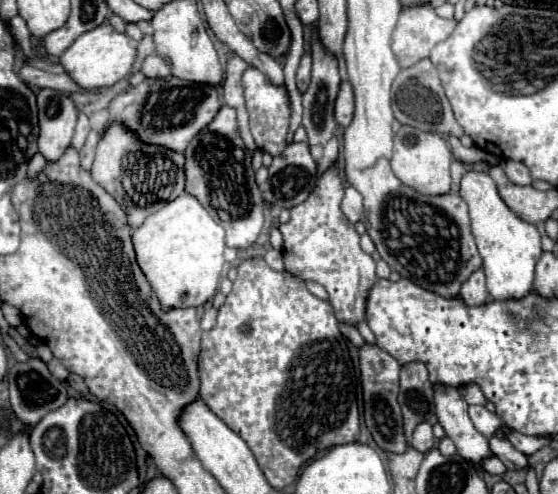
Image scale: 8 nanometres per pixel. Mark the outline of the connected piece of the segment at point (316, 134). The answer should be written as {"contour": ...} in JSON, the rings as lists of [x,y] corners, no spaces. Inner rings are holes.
{"contour":[[[313,35],[311,55],[313,55],[313,73],[311,73],[309,89],[303,93],[303,127],[307,131],[309,145],[315,147],[315,145],[325,145],[333,137],[333,129],[335,129],[333,109],[335,109],[341,77],[339,77],[339,61],[319,45],[317,35]]]}

